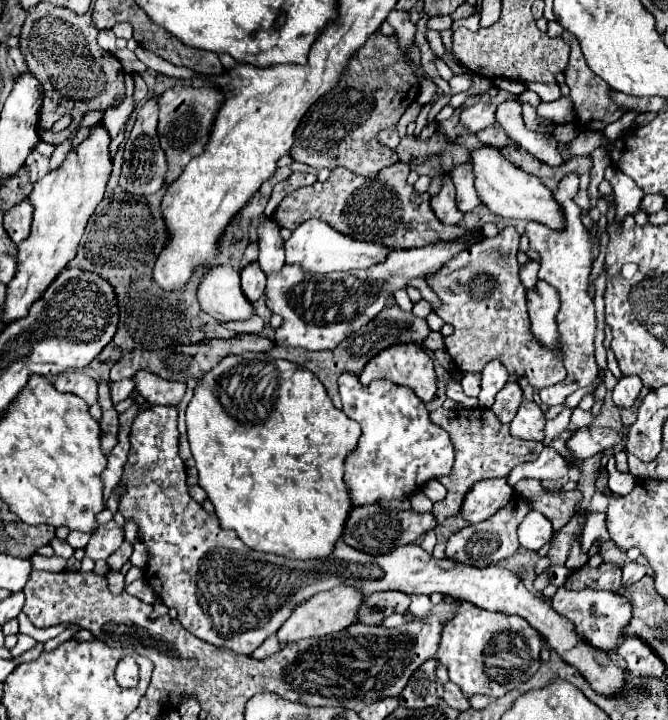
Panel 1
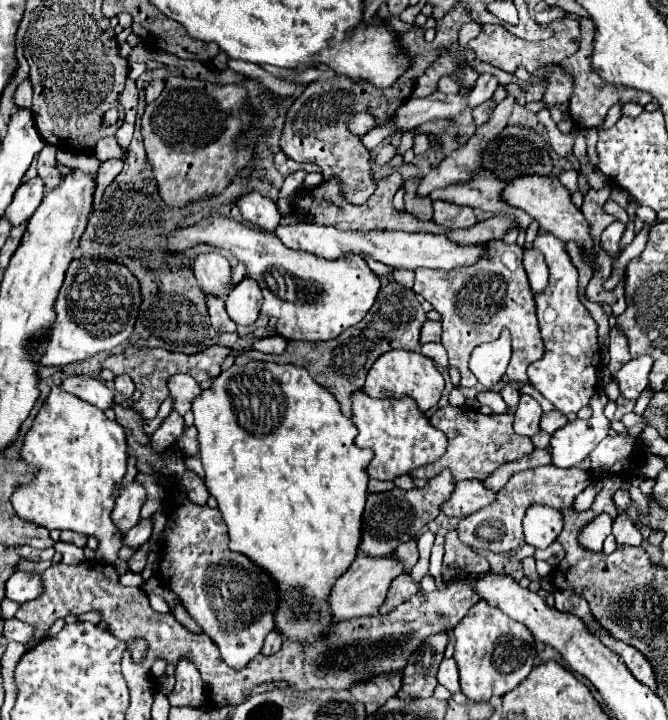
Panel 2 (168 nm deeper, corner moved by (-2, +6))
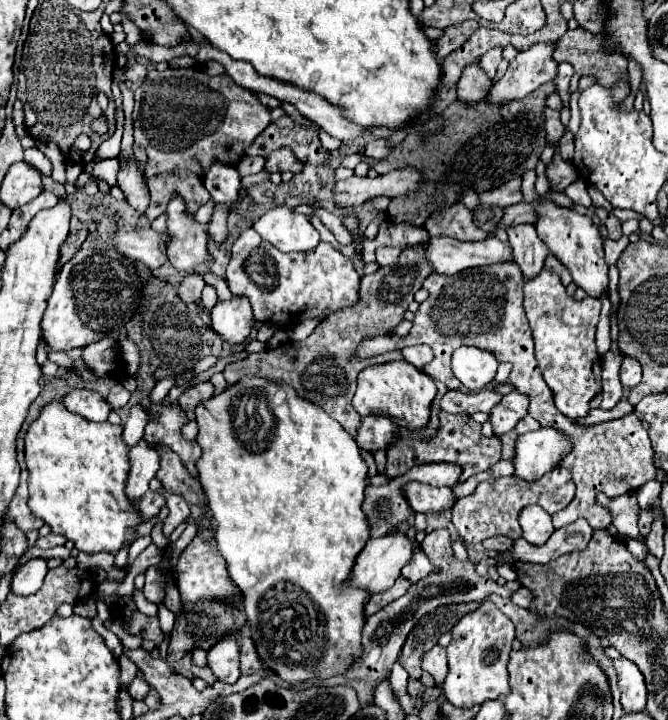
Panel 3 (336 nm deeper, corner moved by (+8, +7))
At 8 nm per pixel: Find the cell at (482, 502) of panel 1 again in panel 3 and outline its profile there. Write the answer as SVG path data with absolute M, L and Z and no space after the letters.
M410 482L404 488L404 494L412 506L414 512L444 512L456 504L452 488L434 488L428 484Z

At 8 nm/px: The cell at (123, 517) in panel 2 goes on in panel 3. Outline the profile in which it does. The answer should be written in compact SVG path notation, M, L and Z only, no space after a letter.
M140 440L132 450L130 450L130 472L126 480L126 496L132 502L138 502L142 494L148 490L148 482L154 478L158 470L158 454L148 442Z

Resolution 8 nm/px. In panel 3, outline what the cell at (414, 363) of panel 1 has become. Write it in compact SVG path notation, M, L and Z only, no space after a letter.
M406 360L386 362L378 366L368 366L358 374L358 388L352 398L352 406L358 414L388 414L400 426L416 430L428 424L430 418L430 404L436 396L434 380L428 374L422 374L420 368L412 366Z

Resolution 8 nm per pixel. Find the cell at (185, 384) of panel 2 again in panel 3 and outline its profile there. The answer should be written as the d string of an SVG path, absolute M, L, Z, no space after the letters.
M200 382L192 388L186 388L180 398L178 398L178 406L186 412L186 410L194 410L198 404L202 404L204 400L208 400L214 394L214 386L210 382Z

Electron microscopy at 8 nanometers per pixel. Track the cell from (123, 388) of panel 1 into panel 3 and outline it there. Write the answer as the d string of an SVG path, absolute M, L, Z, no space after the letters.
M116 382L116 384L112 386L112 390L110 390L108 398L106 398L106 402L110 404L110 408L112 408L112 410L122 408L128 400L130 400L130 392L128 392L120 382Z

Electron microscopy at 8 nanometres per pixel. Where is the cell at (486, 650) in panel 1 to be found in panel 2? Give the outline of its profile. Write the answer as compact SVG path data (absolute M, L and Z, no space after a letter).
M478 601L472 611L468 611L468 615L454 627L452 631L454 639L456 639L456 651L454 651L454 659L458 663L460 669L460 691L470 699L470 701L488 701L490 697L500 697L508 691L512 691L516 685L520 685L520 681L524 681L528 677L528 673L534 667L534 637L532 633L518 621L510 619L508 615L504 615L498 607L488 605L486 601Z

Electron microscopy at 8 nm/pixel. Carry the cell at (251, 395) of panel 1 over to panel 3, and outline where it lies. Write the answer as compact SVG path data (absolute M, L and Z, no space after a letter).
M242 378L242 382L228 386L224 392L214 394L202 406L194 410L196 422L198 422L198 436L196 442L202 448L202 456L196 462L196 468L200 472L200 484L208 498L208 506L214 514L214 526L216 526L216 542L218 550L228 562L228 574L234 580L234 584L240 588L244 596L244 608L246 618L252 628L252 638L256 642L256 650L264 662L264 668L274 670L282 680L286 682L304 682L308 678L330 678L334 674L342 674L346 666L350 666L350 658L356 658L362 650L360 646L360 632L364 624L364 600L368 596L366 590L360 588L346 588L342 580L348 578L352 564L360 550L364 548L368 540L368 524L362 514L362 498L364 488L368 484L380 484L380 476L368 480L368 468L364 458L360 456L360 448L356 440L334 422L320 406L314 406L314 402L306 402L304 398L298 398L298 392L292 386L278 384L278 382L266 382L266 378Z

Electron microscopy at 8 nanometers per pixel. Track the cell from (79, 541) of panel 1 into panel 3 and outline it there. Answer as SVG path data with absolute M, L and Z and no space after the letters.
M48 534L48 536L36 540L38 548L54 548L54 546L62 546L62 544L66 544L66 538L58 536L58 534Z

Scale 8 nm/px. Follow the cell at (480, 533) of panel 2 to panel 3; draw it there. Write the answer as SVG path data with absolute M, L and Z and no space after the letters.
M558 466L552 472L544 474L540 480L526 482L522 478L514 476L502 476L502 478L492 478L486 482L480 482L474 494L458 500L452 508L452 524L456 526L458 534L464 538L468 544L480 544L486 538L492 536L508 536L512 540L522 536L520 524L518 524L518 512L528 506L528 504L540 504L548 514L554 514L562 508L566 508L574 498L574 482L572 474Z

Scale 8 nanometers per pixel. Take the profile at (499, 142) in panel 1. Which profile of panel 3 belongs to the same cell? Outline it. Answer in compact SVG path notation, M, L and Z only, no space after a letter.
M474 62L464 68L464 72L458 80L458 86L456 86L458 100L468 106L482 102L490 90L490 86L492 86L490 78L486 78L486 74L480 70L478 62Z

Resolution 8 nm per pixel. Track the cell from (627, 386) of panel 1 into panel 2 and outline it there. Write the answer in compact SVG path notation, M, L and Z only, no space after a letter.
M638 357L630 359L618 373L616 379L620 383L620 391L626 399L638 399L648 385L648 373L652 369L652 359Z

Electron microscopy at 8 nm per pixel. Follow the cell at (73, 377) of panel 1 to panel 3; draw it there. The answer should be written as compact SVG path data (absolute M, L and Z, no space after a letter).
M88 388L70 390L62 402L70 412L80 414L92 422L106 422L108 412L110 412L110 406L106 406L104 398L98 392L88 390Z

